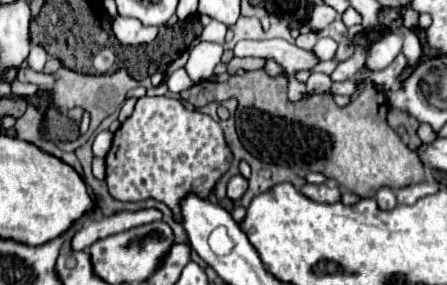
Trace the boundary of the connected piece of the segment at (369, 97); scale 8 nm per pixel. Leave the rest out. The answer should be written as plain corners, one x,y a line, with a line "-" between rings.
263,70
231,76
227,82
199,82
181,92
181,99
195,108
230,98
239,100
235,120
241,144
255,158
293,170
321,172
343,190
359,198
375,196
383,186
399,190
423,182
423,164
395,130
387,126
387,96
377,86
369,86
345,108
337,106
331,94
305,96
301,102
287,100
287,78
267,76

